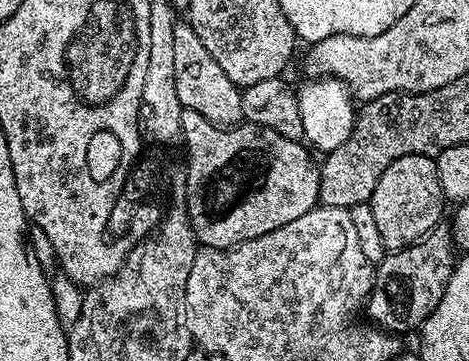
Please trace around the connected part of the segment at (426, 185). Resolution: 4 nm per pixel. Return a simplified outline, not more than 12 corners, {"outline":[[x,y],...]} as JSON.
{"outline":[[399,157],[383,169],[371,213],[389,251],[442,222],[436,162]]}

